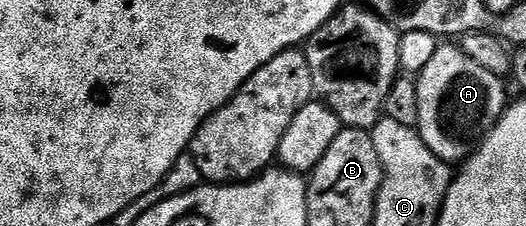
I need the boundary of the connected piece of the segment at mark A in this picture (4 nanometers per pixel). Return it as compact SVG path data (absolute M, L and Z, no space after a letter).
M456 43L437 44L434 59L426 63L415 82L420 138L434 156L445 163L463 162L477 148L486 126L503 115L506 108L505 82L486 71L486 67L478 67Z

